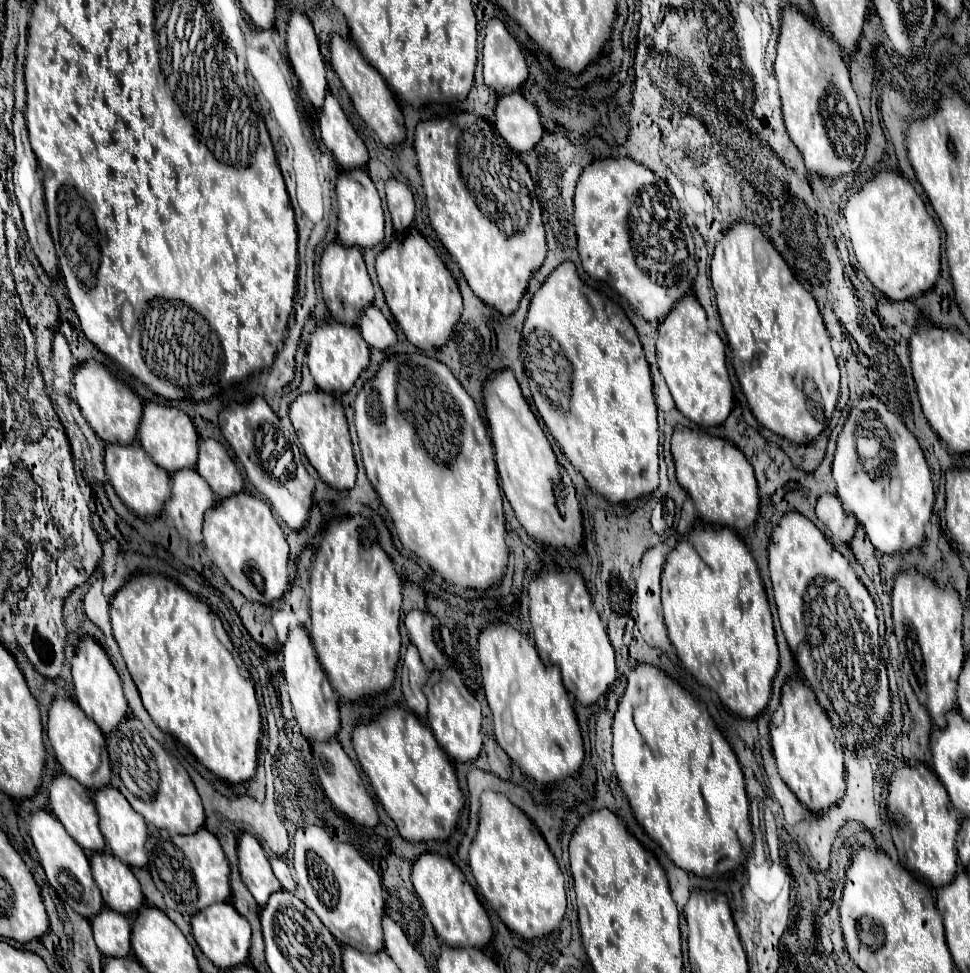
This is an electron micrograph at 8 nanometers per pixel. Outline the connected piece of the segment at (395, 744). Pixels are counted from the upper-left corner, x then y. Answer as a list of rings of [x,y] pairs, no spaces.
[[[392,706],[378,720],[358,724],[352,734],[358,762],[368,776],[382,808],[396,822],[404,840],[448,840],[464,808],[454,766],[434,740],[434,734],[412,712]]]

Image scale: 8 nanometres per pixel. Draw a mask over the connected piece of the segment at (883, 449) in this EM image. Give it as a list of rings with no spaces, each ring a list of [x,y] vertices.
[[[876,396],[862,398],[850,410],[838,438],[832,476],[844,512],[858,520],[876,550],[882,554],[920,550],[934,504],[930,470],[914,434]]]

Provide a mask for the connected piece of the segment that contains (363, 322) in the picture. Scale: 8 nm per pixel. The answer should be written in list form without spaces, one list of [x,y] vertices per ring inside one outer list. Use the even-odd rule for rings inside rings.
[[[374,304],[366,308],[366,312],[360,316],[358,328],[370,348],[388,350],[396,344],[396,332],[392,330],[390,322],[384,318],[384,314]]]

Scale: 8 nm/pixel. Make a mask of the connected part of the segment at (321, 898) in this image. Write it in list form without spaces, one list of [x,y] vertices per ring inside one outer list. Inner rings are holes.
[[[320,826],[298,828],[294,836],[294,870],[304,890],[306,906],[342,946],[352,946],[362,952],[378,952],[384,948],[382,880],[356,848],[332,840]]]

